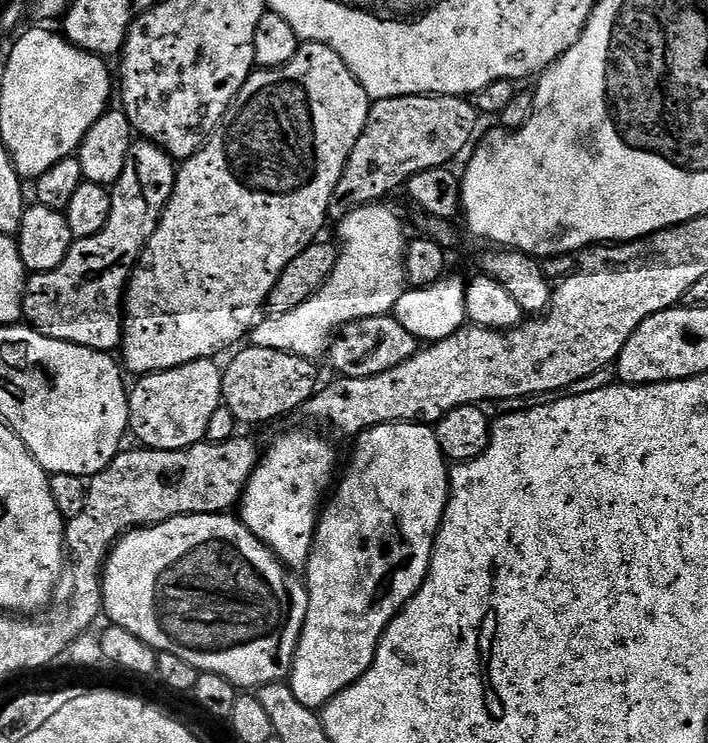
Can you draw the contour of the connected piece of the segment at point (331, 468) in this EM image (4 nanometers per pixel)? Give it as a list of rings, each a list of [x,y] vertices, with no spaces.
[[[284,432],[269,446],[268,452],[266,448],[252,471],[240,498],[238,518],[281,564],[289,569],[307,569],[312,541],[316,538],[318,509],[333,487],[335,472],[336,452],[330,441],[323,440],[316,432]]]

